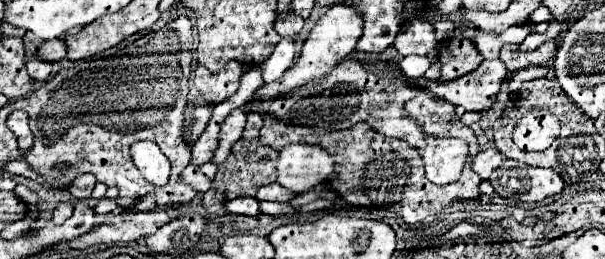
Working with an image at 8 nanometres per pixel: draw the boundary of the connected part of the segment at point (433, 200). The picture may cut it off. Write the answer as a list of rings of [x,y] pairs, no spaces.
[[[259,101],[247,103],[247,111],[259,113],[263,117],[265,125],[259,131],[259,139],[263,145],[275,151],[281,151],[287,143],[311,143],[337,155],[343,169],[343,183],[333,181],[329,185],[341,199],[345,199],[355,207],[383,207],[389,209],[391,213],[397,213],[405,223],[413,225],[429,215],[441,213],[441,209],[453,201],[479,197],[481,179],[471,169],[471,163],[465,165],[465,171],[457,183],[433,185],[425,177],[423,159],[407,141],[391,139],[379,131],[373,131],[365,123],[357,123],[353,129],[347,131],[325,131],[325,129],[299,127],[291,123],[281,123],[279,119],[271,119],[271,115],[267,115],[267,111],[263,109],[263,103]]]

